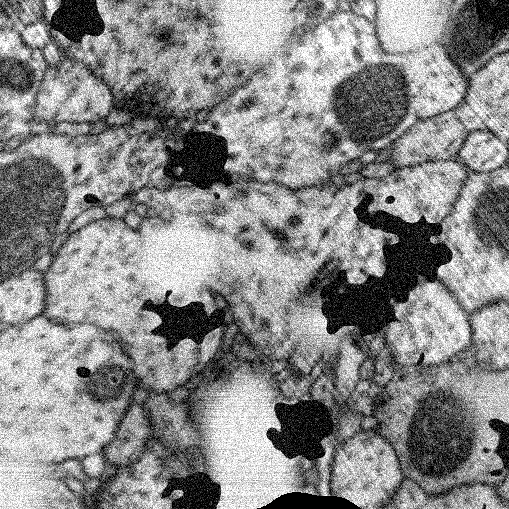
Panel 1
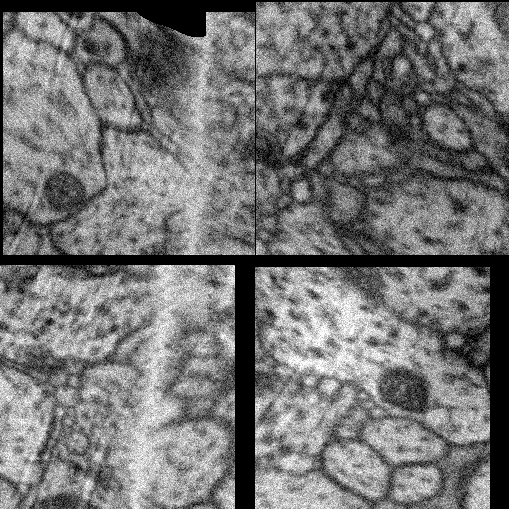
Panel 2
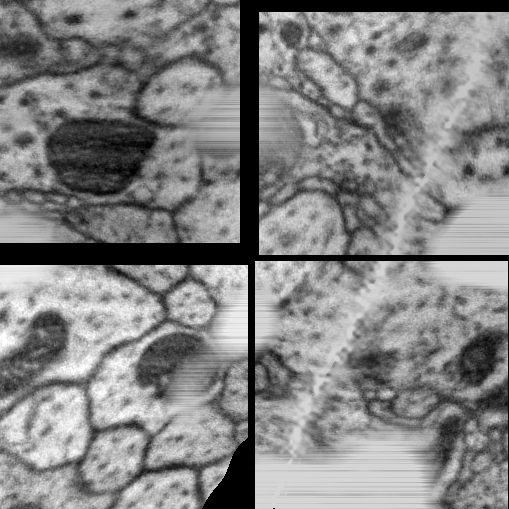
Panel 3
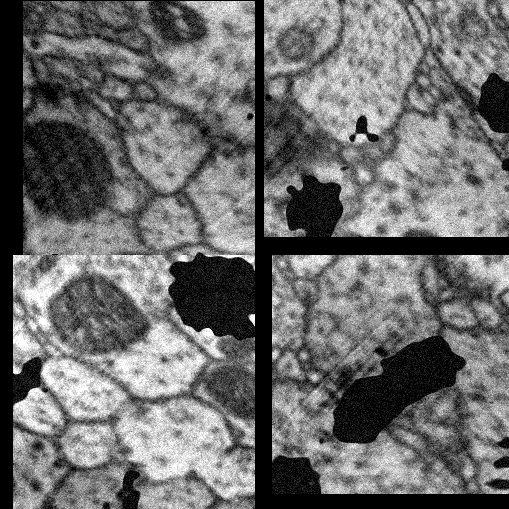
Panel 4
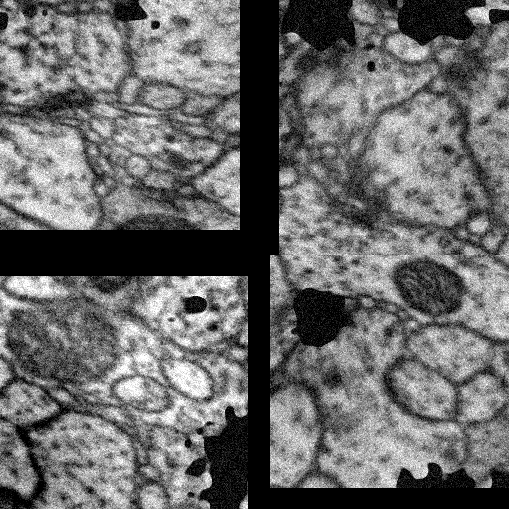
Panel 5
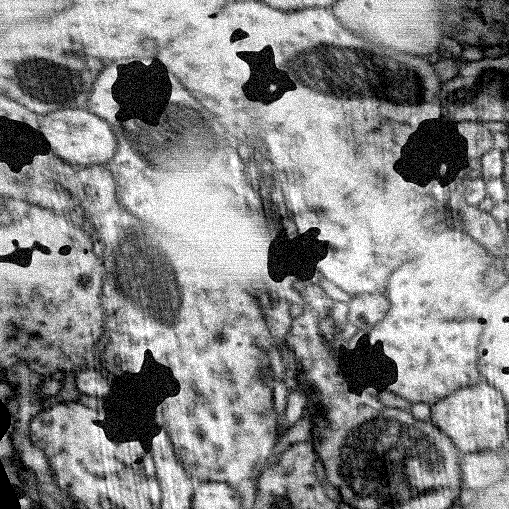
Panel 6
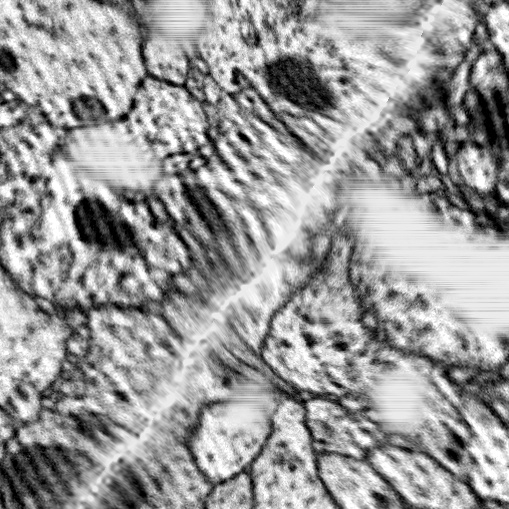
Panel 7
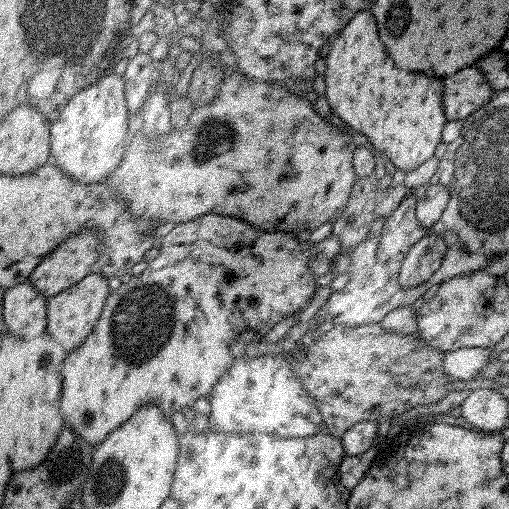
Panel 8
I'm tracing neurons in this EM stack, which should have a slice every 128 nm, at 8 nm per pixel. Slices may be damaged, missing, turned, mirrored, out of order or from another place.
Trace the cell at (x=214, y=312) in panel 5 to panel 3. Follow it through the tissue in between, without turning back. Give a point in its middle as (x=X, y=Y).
(x=336, y=85)

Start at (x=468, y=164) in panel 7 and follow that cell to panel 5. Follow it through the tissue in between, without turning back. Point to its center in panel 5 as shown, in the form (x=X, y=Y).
(x=406, y=46)

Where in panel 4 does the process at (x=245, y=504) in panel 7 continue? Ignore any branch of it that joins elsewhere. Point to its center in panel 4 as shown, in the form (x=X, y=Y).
(x=169, y=223)

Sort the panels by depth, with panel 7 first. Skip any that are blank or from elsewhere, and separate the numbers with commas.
7, 2, 5, 8, 4, 1, 3, 6

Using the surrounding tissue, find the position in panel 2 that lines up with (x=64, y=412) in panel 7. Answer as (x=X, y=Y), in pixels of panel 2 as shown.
(x=68, y=468)

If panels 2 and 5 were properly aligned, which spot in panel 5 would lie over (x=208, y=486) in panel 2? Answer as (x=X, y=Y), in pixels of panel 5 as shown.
(x=320, y=445)

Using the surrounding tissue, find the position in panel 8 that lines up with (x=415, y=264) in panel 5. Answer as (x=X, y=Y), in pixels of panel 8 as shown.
(x=161, y=326)

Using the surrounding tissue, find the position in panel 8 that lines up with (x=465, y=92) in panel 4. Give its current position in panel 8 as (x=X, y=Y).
(x=367, y=229)

